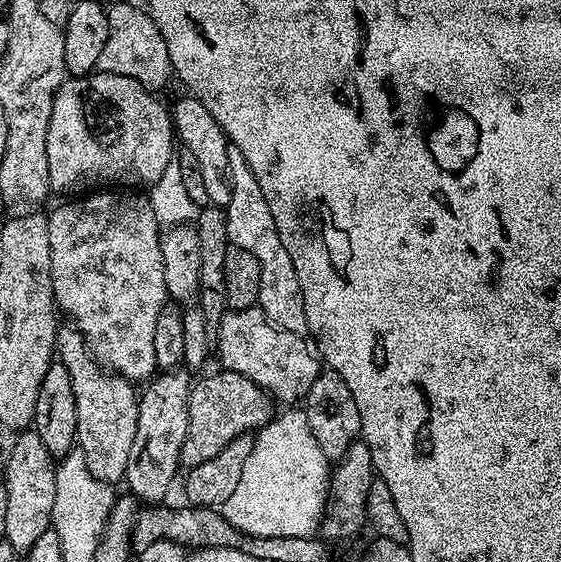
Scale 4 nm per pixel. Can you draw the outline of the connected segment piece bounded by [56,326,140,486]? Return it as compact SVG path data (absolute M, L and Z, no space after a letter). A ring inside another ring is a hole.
M74 326L57 327L56 356L58 363L66 366L70 373L70 383L74 385L74 406L78 414L76 427L76 443L78 451L86 458L86 466L90 466L90 474L98 478L103 484L119 485L126 474L126 462L130 459L130 445L134 443L134 430L138 430L138 392L133 381L127 380L107 368L92 355L84 336Z

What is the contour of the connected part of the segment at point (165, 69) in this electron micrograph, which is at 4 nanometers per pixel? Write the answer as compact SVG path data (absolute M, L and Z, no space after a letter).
M116 4L108 8L108 37L106 46L96 63L96 71L109 72L136 80L149 90L164 88L174 73L170 54L166 50L166 42L143 7L135 8L132 4Z

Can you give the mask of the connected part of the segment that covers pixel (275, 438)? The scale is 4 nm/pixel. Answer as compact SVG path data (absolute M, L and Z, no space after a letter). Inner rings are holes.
M288 406L280 411L255 433L254 450L250 450L250 458L246 458L246 466L242 469L242 479L238 481L238 487L222 505L222 513L226 522L230 522L232 527L244 535L258 538L315 537L321 531L324 510L328 506L330 462L326 454L322 454L322 446L318 446L310 430L310 422L303 407Z

